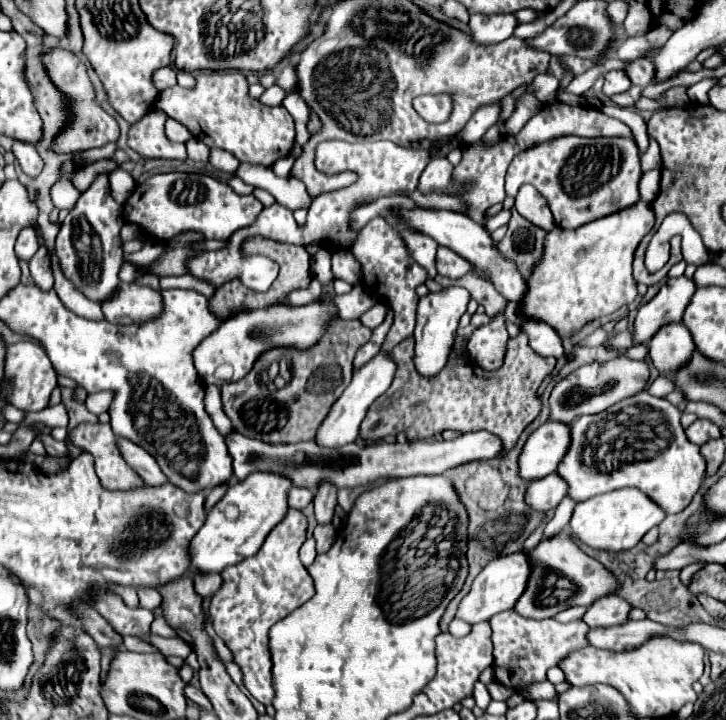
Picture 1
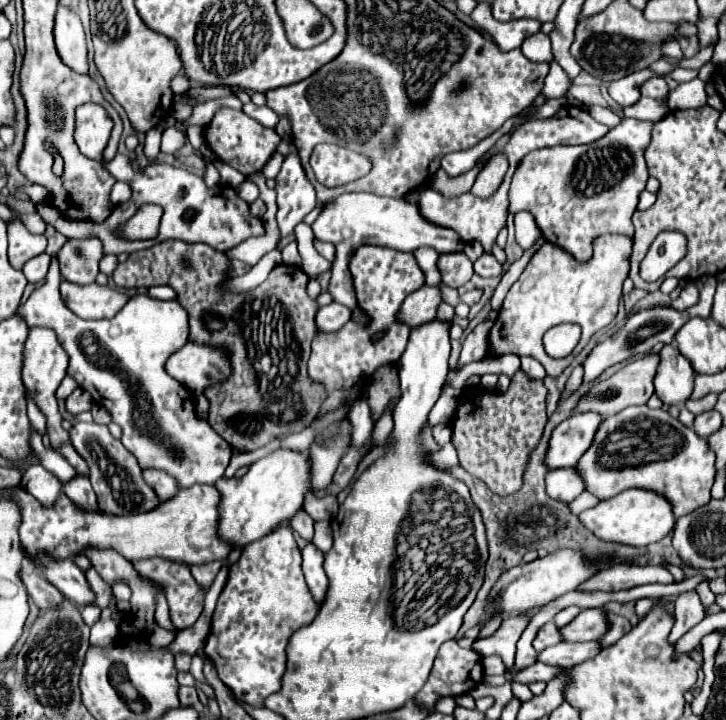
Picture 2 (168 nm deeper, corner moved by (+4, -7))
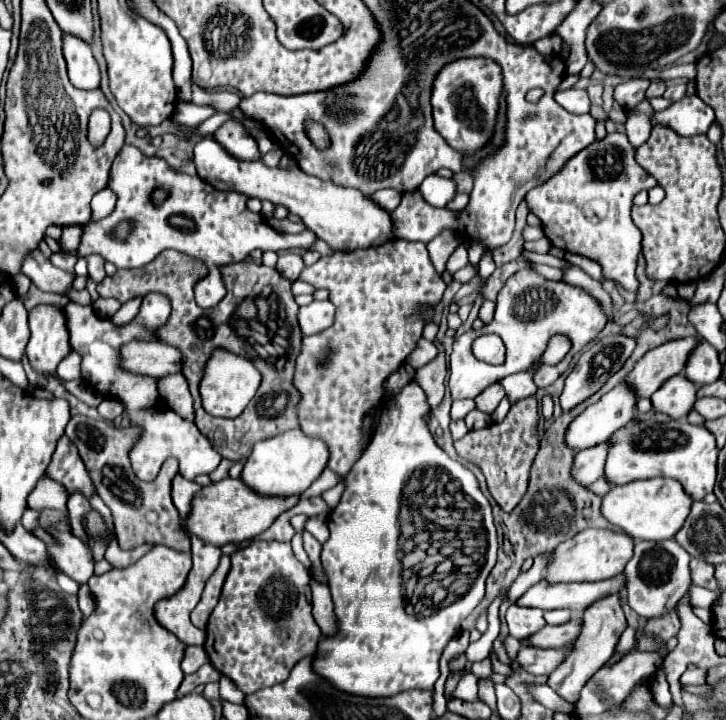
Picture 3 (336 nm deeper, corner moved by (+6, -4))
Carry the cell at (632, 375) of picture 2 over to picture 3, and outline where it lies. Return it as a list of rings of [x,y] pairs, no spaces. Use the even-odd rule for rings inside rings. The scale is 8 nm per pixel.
[[[698,336],[666,342],[646,352],[626,376],[626,382],[636,390],[638,398],[650,398],[668,378],[680,374],[688,362],[692,348],[700,342]]]

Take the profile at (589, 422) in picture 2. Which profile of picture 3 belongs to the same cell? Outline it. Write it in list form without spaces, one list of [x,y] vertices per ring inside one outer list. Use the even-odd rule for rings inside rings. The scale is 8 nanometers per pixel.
[[[620,382],[614,390],[610,390],[608,394],[604,394],[596,404],[588,406],[568,428],[566,432],[566,442],[570,448],[574,450],[584,450],[584,448],[590,448],[590,446],[596,446],[604,440],[608,440],[616,430],[624,428],[628,422],[634,420],[634,414],[636,414],[636,402],[638,402],[638,396],[636,392],[632,390],[632,386],[628,386],[626,382]]]

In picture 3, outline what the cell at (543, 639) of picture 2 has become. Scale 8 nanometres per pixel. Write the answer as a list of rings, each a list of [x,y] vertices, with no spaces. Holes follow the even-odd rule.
[[[512,604],[506,612],[506,624],[508,624],[510,636],[524,640],[524,638],[536,634],[546,624],[542,614],[544,612],[538,608],[520,608],[520,606]]]

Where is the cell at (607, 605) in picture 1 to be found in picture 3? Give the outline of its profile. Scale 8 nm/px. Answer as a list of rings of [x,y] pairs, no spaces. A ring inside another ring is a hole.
[[[572,618],[562,626],[544,626],[542,632],[532,634],[532,638],[522,640],[522,644],[534,648],[560,648],[570,644],[578,636],[578,632],[580,632],[580,618]]]

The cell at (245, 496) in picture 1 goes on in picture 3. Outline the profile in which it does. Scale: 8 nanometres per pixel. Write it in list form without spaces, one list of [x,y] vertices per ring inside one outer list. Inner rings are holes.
[[[294,428],[270,440],[256,442],[248,462],[244,464],[242,480],[256,492],[268,496],[302,494],[322,474],[328,464],[328,456],[328,446],[320,438],[310,438],[300,428]]]

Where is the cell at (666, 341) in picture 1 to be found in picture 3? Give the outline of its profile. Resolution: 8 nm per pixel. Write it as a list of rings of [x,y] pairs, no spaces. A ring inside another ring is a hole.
[[[684,374],[672,376],[670,380],[666,380],[666,384],[660,390],[656,390],[652,394],[652,398],[650,398],[652,408],[656,412],[670,416],[672,420],[686,418],[688,412],[694,408],[696,390],[698,390],[698,386],[688,382],[688,378]]]

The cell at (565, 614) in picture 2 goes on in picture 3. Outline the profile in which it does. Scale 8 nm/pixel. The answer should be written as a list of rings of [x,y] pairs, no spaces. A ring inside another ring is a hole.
[[[548,610],[548,612],[544,614],[544,620],[546,620],[546,624],[550,624],[550,626],[566,624],[570,618],[572,618],[572,612],[568,612],[568,610]]]

